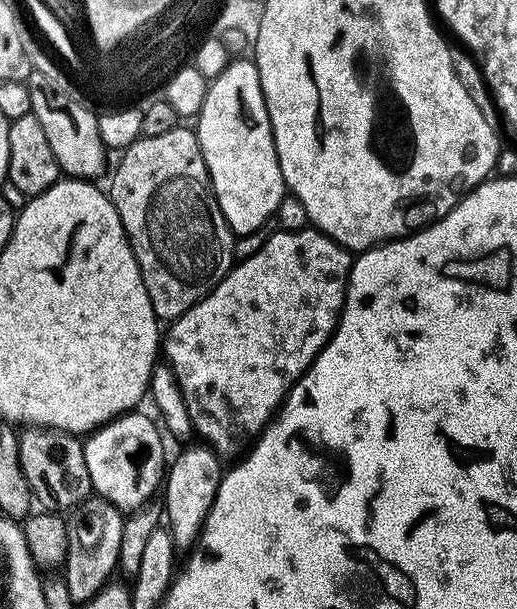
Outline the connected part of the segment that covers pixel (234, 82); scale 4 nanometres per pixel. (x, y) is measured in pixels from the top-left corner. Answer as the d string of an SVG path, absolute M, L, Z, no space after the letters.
M233 59L226 66L226 70L222 70L222 74L218 74L218 78L214 78L207 85L201 110L194 117L194 131L202 146L202 158L206 158L206 170L218 198L218 206L233 233L240 237L258 231L267 220L271 221L275 217L278 206L285 198L286 189L282 170L278 166L278 154L274 146L270 114L262 94L262 82L251 59Z

